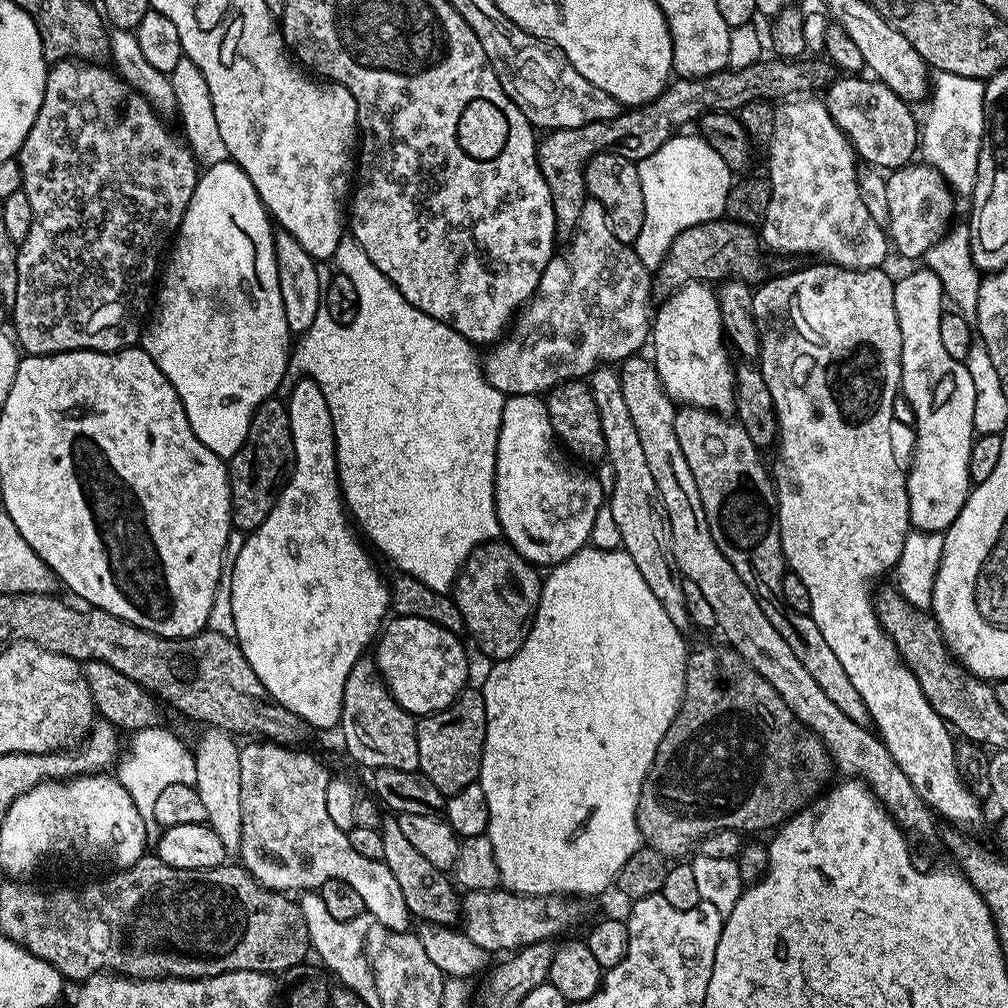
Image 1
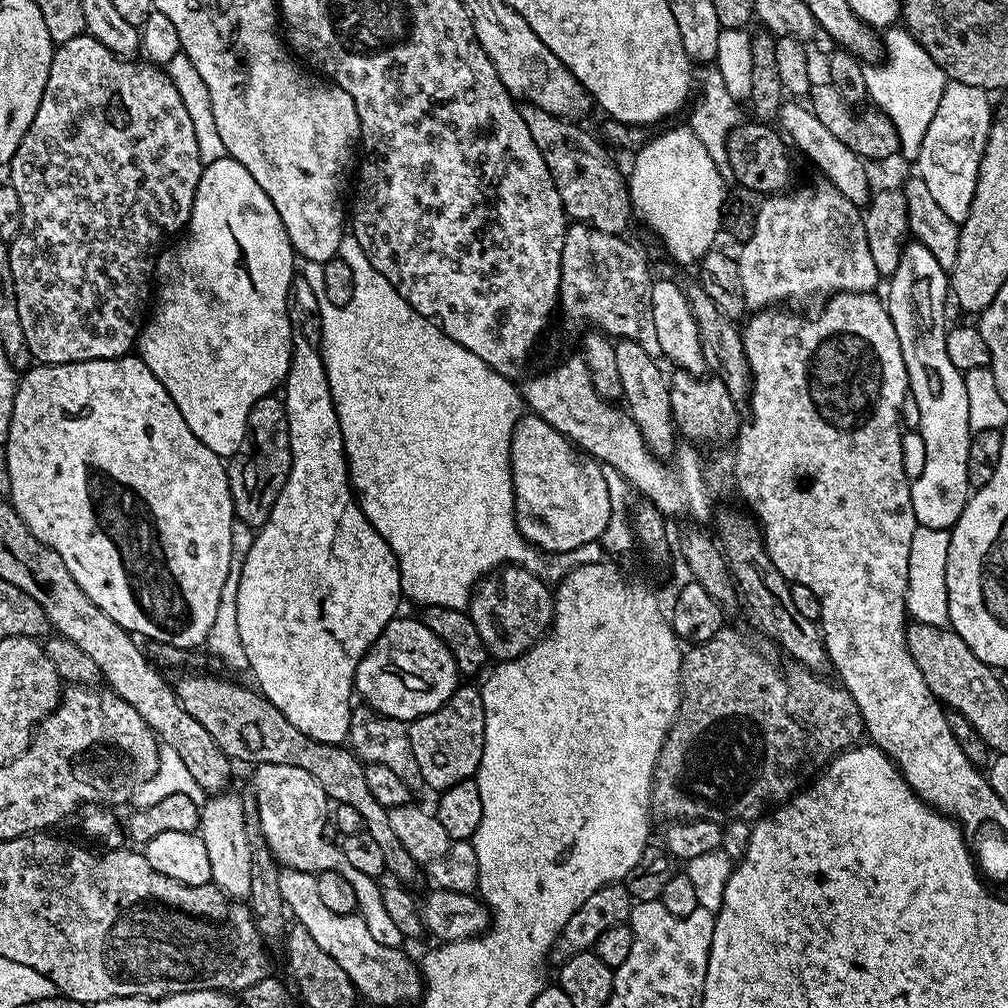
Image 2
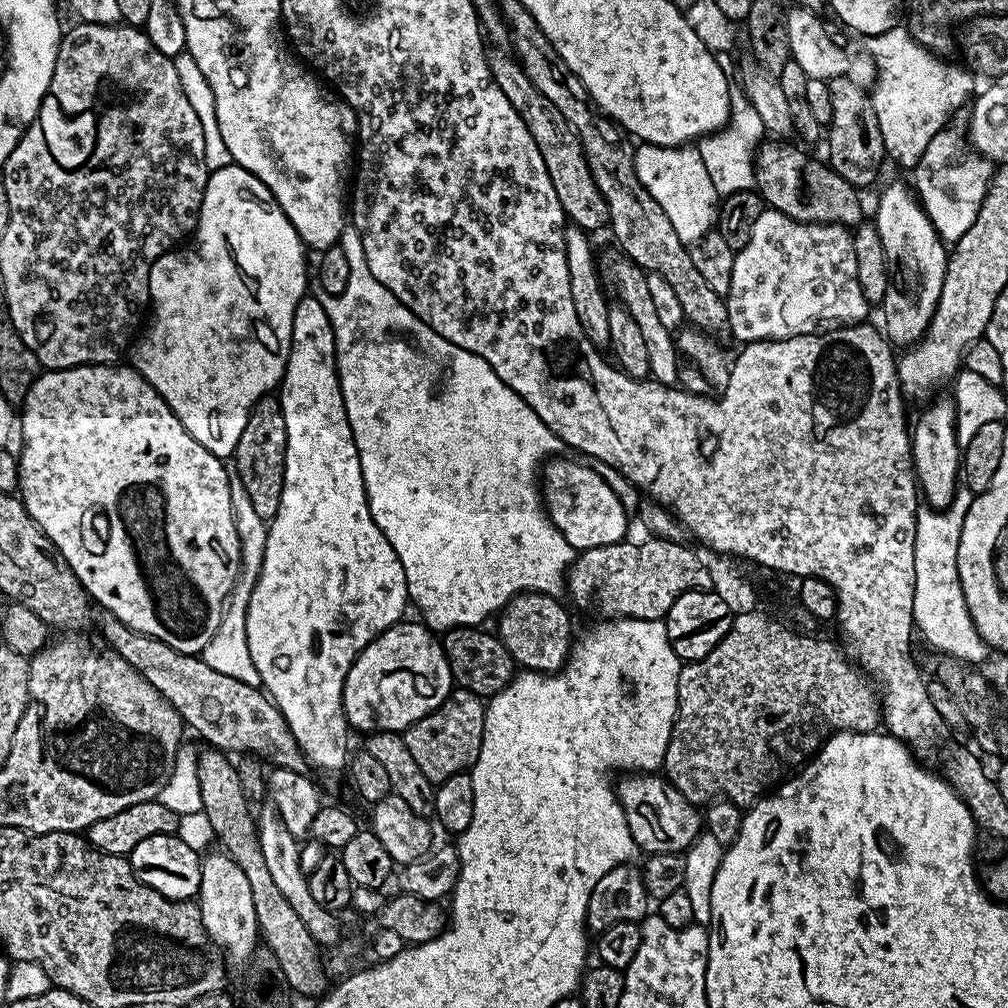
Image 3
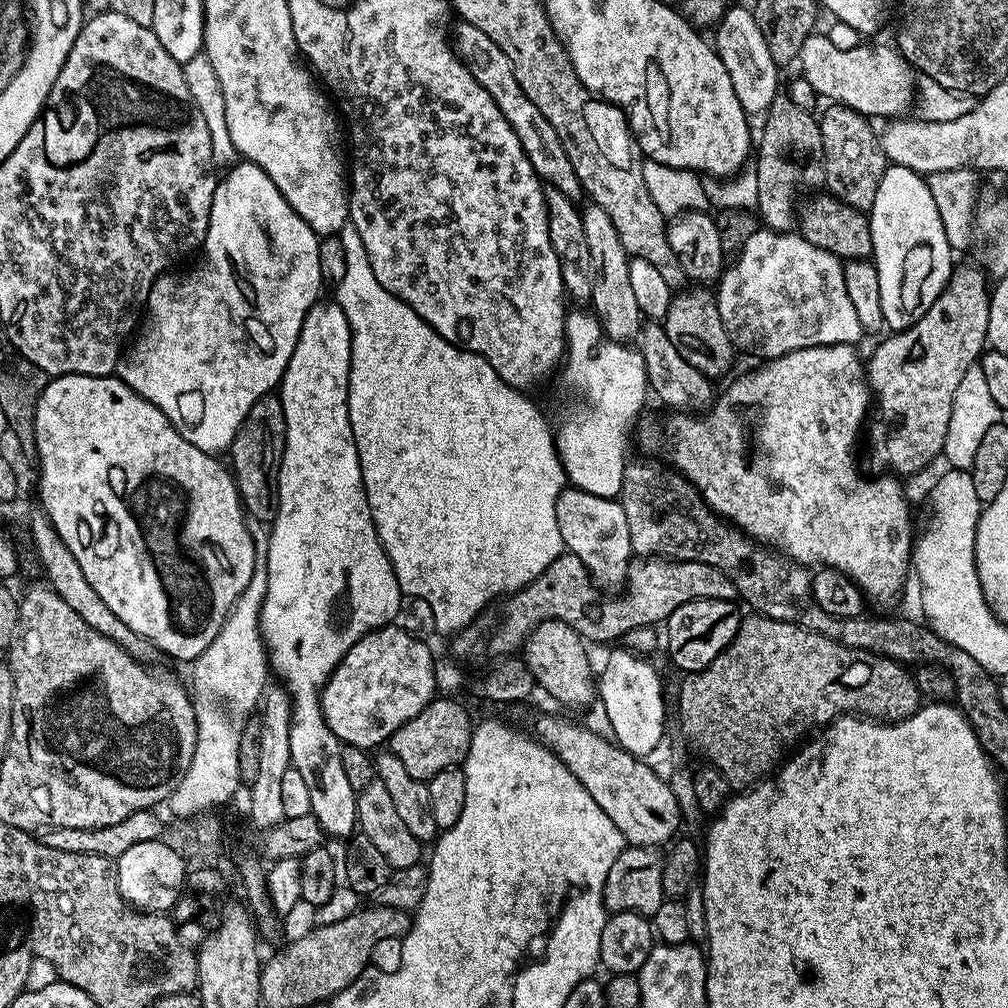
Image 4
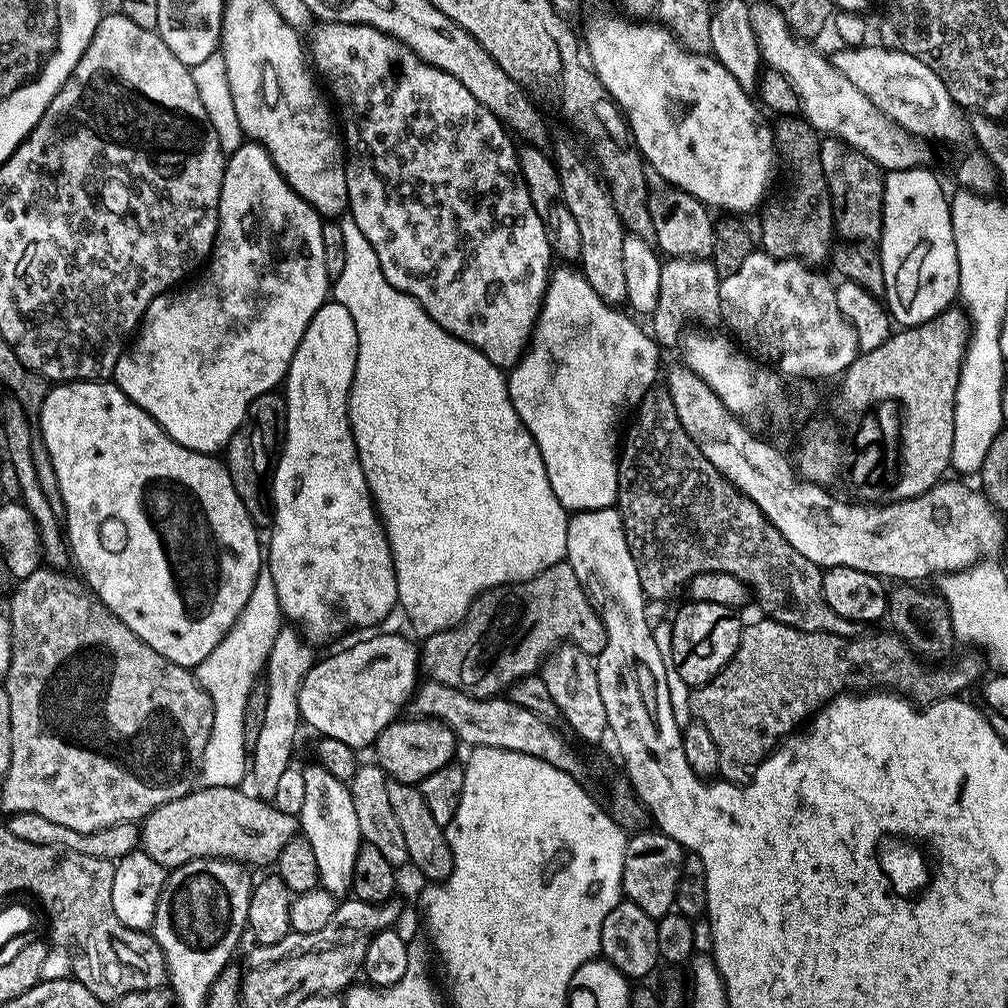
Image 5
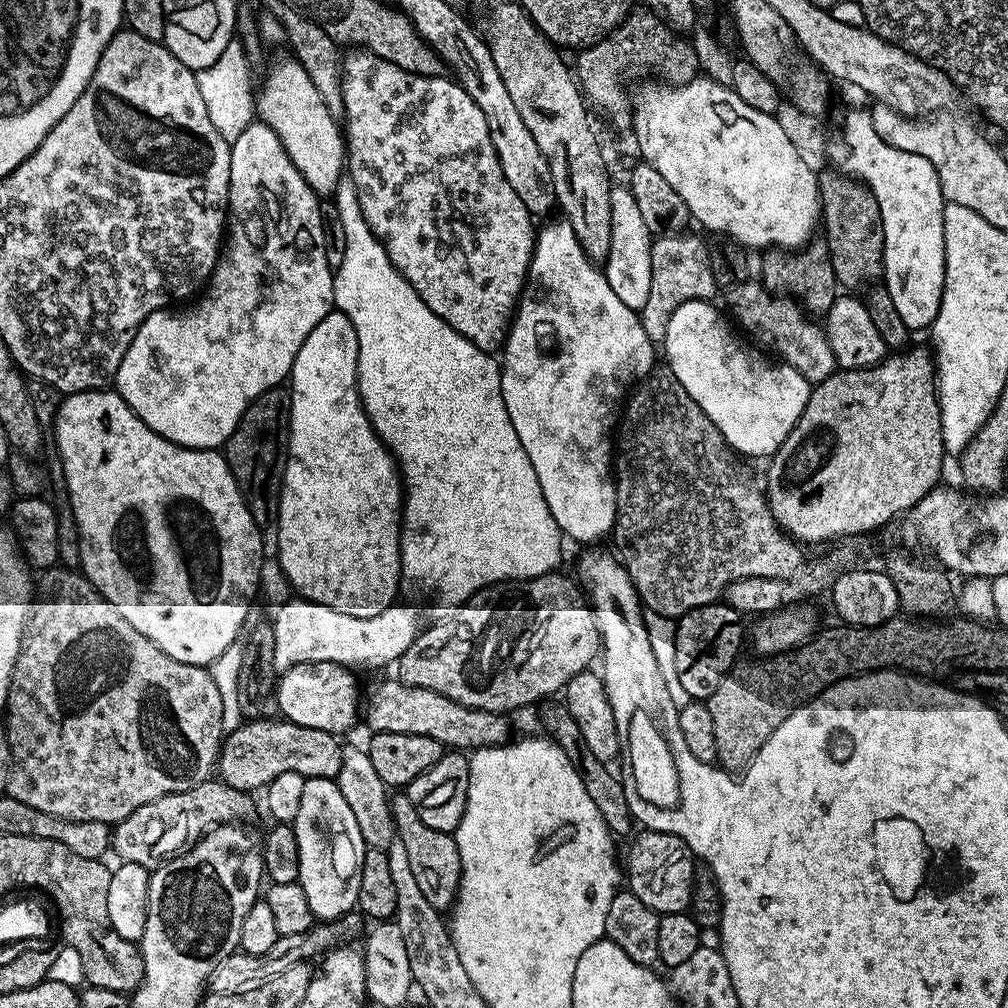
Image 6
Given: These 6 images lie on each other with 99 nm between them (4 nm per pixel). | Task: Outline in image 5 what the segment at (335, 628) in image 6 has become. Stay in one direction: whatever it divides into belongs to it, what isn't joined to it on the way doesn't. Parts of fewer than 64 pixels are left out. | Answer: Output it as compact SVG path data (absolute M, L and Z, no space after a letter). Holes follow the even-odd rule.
M281 627L278 638L268 655L266 665L266 715L262 717L262 730L258 730L258 742L250 748L250 776L256 779L255 795L269 802L274 798L278 778L293 763L292 743L302 729L298 710L298 690L312 669L313 645L295 627Z

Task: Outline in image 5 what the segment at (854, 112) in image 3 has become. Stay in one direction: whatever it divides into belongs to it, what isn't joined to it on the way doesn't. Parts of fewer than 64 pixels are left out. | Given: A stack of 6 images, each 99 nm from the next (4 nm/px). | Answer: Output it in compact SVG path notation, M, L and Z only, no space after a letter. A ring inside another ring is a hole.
M824 138L820 142L820 161L822 174L826 174L826 182L832 199L832 218L834 232L844 242L876 242L884 229L884 178L885 173L866 154L854 150L846 142L835 138Z

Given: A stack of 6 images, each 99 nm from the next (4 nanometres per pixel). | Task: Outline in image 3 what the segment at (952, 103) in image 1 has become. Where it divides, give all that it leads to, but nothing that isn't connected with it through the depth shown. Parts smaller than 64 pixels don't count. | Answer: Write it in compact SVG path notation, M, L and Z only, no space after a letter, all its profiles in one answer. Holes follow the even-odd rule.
M967 111L955 113L947 126L933 136L912 170L915 182L912 186L917 199L923 205L941 240L948 244L962 238L973 226L996 169L991 161L987 161L979 154L965 156L966 150L968 151L969 119Z

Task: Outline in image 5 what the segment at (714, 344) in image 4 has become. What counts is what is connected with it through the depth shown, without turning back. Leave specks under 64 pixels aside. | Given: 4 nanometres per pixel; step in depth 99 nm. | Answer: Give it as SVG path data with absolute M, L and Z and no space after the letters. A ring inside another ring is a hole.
M673 256L660 265L662 278L658 278L658 306L650 313L651 335L665 349L681 343L691 320L701 320L701 325L712 326L720 320L720 282L711 259L694 256Z

